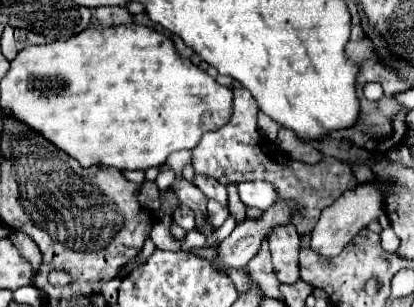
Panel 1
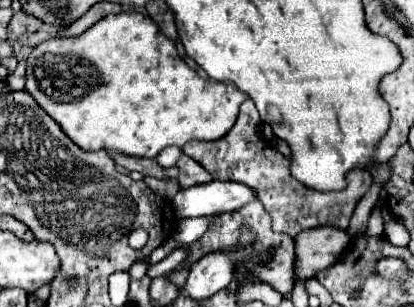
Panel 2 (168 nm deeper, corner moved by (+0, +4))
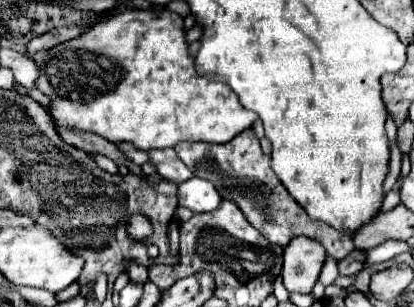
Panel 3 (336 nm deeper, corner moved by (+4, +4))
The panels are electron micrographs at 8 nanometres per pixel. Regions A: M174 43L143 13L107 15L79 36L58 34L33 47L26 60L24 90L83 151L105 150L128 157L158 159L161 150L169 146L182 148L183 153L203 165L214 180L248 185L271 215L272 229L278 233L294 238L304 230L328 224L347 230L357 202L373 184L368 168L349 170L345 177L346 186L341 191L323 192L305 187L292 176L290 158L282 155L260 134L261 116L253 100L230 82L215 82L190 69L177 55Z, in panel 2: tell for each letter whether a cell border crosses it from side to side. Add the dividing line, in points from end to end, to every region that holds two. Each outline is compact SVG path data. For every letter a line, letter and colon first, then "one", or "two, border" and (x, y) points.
A: two, border (248, 98), (239, 106), (235, 121), (223, 136), (208, 141), (191, 138), (181, 147)

